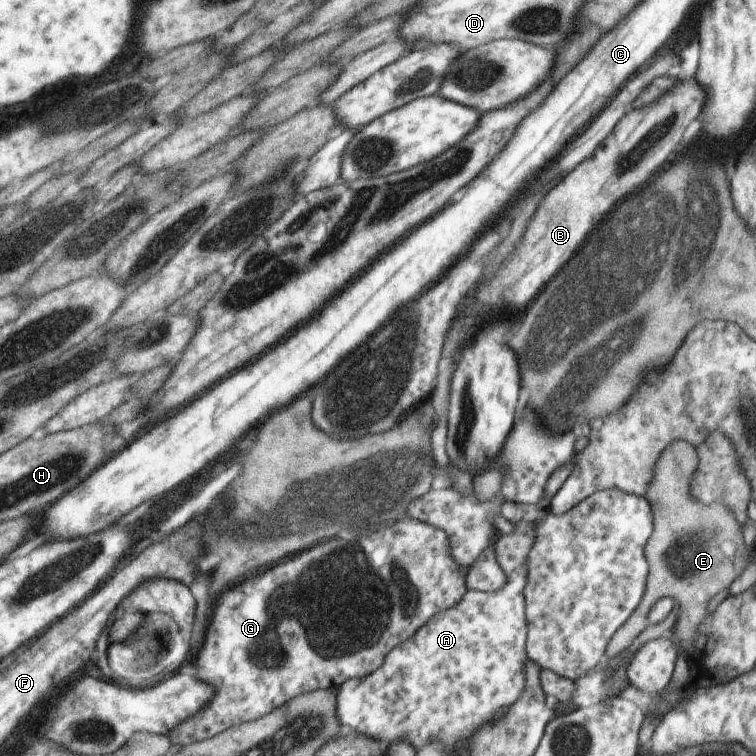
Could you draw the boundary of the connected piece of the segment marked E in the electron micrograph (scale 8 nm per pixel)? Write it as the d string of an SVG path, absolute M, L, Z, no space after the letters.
M684 440L671 441L656 459L652 479L644 494L652 509L652 534L645 549L649 566L647 587L639 608L611 638L604 658L613 658L629 646L648 626L648 613L655 602L669 596L680 611L669 634L670 640L677 641L685 662L690 662L689 652L695 644L695 632L703 620L707 602L717 592L729 587L752 556L743 543L740 524L723 501L713 500L711 504L703 505L691 496L690 482L697 465L696 449Z

